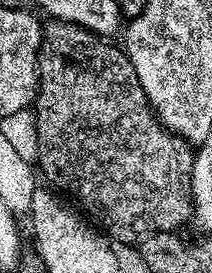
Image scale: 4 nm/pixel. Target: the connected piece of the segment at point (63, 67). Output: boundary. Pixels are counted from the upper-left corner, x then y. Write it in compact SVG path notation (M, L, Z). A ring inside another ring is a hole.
M50 18L48 22L41 28L41 48L37 58L37 97L35 100L35 114L37 117L36 162L41 163L39 171L41 175L42 173L45 174L46 180L44 179L44 182L54 188L62 187L62 189L57 188L62 192L70 191L85 206L86 212L84 211L84 214L90 220L96 221L100 230L114 240L134 239L134 241L137 241L144 236L155 234L156 231L177 231L181 229L185 222L188 224L193 218L192 165L194 148L183 137L179 137L173 131L166 131L164 125L157 120L153 107L143 93L143 85L139 85L139 73L135 73L135 65L131 65L128 55L120 46L112 47L109 44L112 42L106 41L102 36L95 34L94 31L89 31L85 27L80 27L74 23L55 18Z

